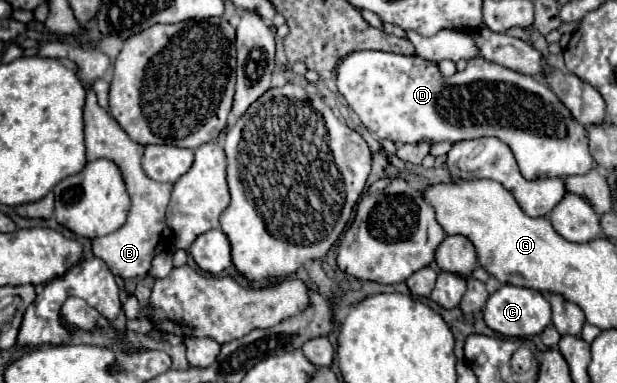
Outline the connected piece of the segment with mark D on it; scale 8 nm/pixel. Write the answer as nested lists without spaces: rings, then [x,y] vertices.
[[[362,50],[348,54],[340,66],[336,84],[340,94],[346,98],[348,106],[358,114],[362,124],[372,130],[380,140],[392,142],[462,142],[480,136],[496,136],[510,146],[520,166],[520,174],[526,180],[536,180],[544,176],[566,178],[572,174],[586,174],[594,160],[588,150],[588,134],[586,128],[580,126],[570,110],[544,86],[540,78],[524,76],[484,58],[468,60],[466,70],[456,72],[448,78],[442,76],[436,62],[428,62],[420,56],[402,56],[392,52],[378,50]]]

